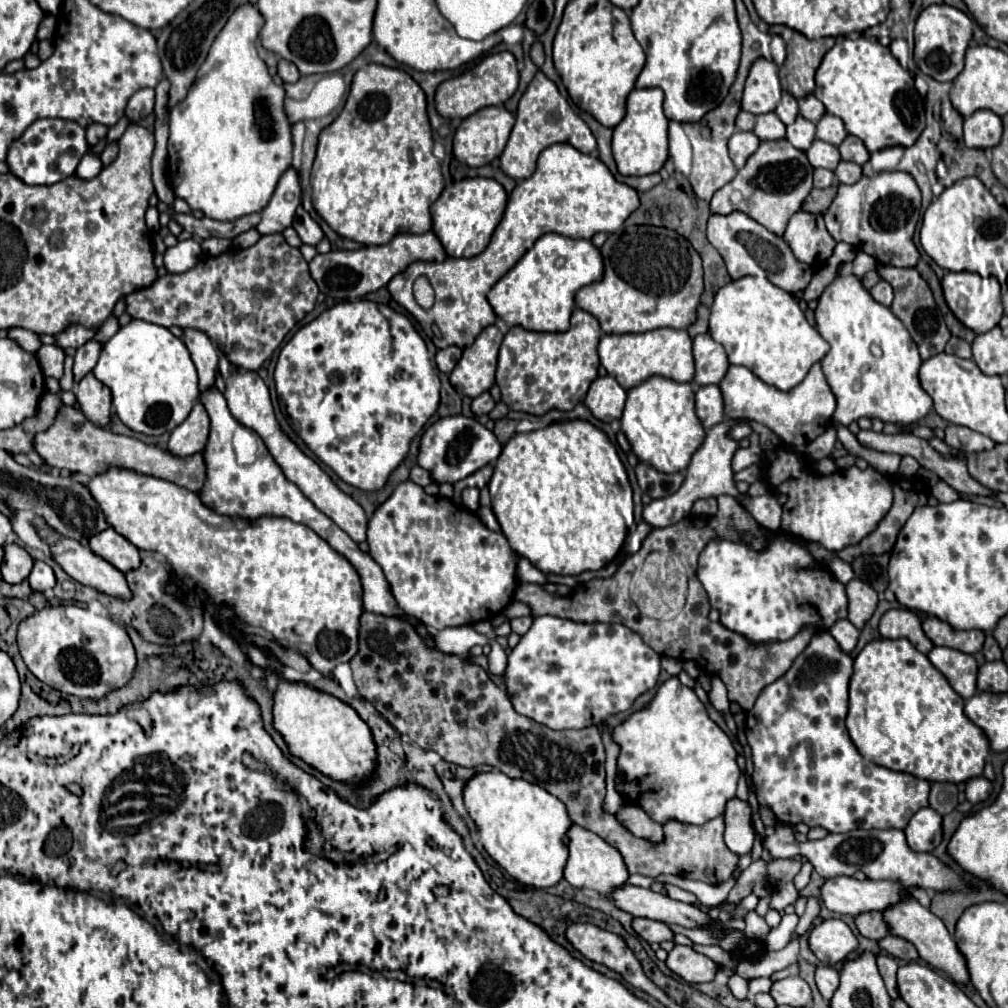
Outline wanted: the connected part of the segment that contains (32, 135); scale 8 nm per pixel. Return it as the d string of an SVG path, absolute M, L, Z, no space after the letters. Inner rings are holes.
M37 119L11 145L7 163L11 167L11 173L27 185L53 185L75 173L75 167L79 165L87 149L89 143L85 139L85 129L79 123L67 119Z

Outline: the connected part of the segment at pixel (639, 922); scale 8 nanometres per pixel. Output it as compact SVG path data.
M635 917L631 927L635 929L635 933L639 937L643 937L649 943L661 943L661 941L669 941L673 937L673 933L669 931L669 927L665 923L659 923L659 921L653 921L653 919Z

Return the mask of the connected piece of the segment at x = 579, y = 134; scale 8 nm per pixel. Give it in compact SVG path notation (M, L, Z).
M537 73L519 101L515 127L499 157L501 169L513 179L527 179L535 171L539 153L555 143L571 143L581 153L591 153L593 149L597 149L595 137L587 127L587 123L571 109L569 101L559 93L557 85L551 79L547 79L543 73Z

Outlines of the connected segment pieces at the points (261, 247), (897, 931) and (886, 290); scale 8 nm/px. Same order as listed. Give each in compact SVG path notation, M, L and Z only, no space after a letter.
M281 233L261 235L261 239L247 249L225 251L217 257L203 257L193 269L185 273L167 273L149 287L125 295L125 311L133 319L143 319L161 327L189 327L207 333L231 365L243 371L257 371L273 351L281 345L285 335L301 321L317 303L319 287L309 275L307 261L301 251L289 247Z
M907 899L907 903L897 903L895 907L887 907L887 911L883 911L883 921L889 929L889 933L907 939L909 943L913 943L919 951L919 957L925 959L929 965L933 965L935 969L941 969L945 973L949 973L955 981L959 983L967 983L969 981L969 973L967 973L967 965L963 955L959 953L953 937L949 935L947 927L943 925L943 921L939 917L935 917L927 907L923 907L917 899Z
M883 279L871 289L871 295L873 295L875 301L879 301L885 307L889 307L893 303L893 287L887 281L883 281Z

